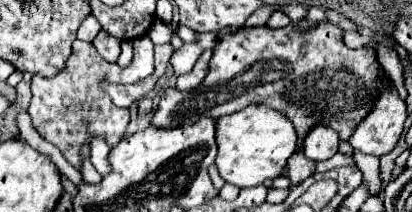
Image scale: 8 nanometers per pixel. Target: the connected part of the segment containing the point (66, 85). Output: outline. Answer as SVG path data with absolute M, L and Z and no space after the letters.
M147 34L133 40L133 62L127 68L105 62L97 54L97 50L93 50L93 44L75 40L69 62L65 62L65 70L61 70L61 74L53 78L43 76L31 78L33 100L29 106L29 116L33 120L33 126L47 142L55 144L61 150L61 154L71 166L79 170L81 168L79 152L83 144L89 144L93 136L105 136L107 144L115 146L123 138L123 132L129 124L129 110L113 106L111 98L103 92L99 82L109 80L127 84L137 82L141 80L141 76L149 76L151 72L153 72L153 42Z

